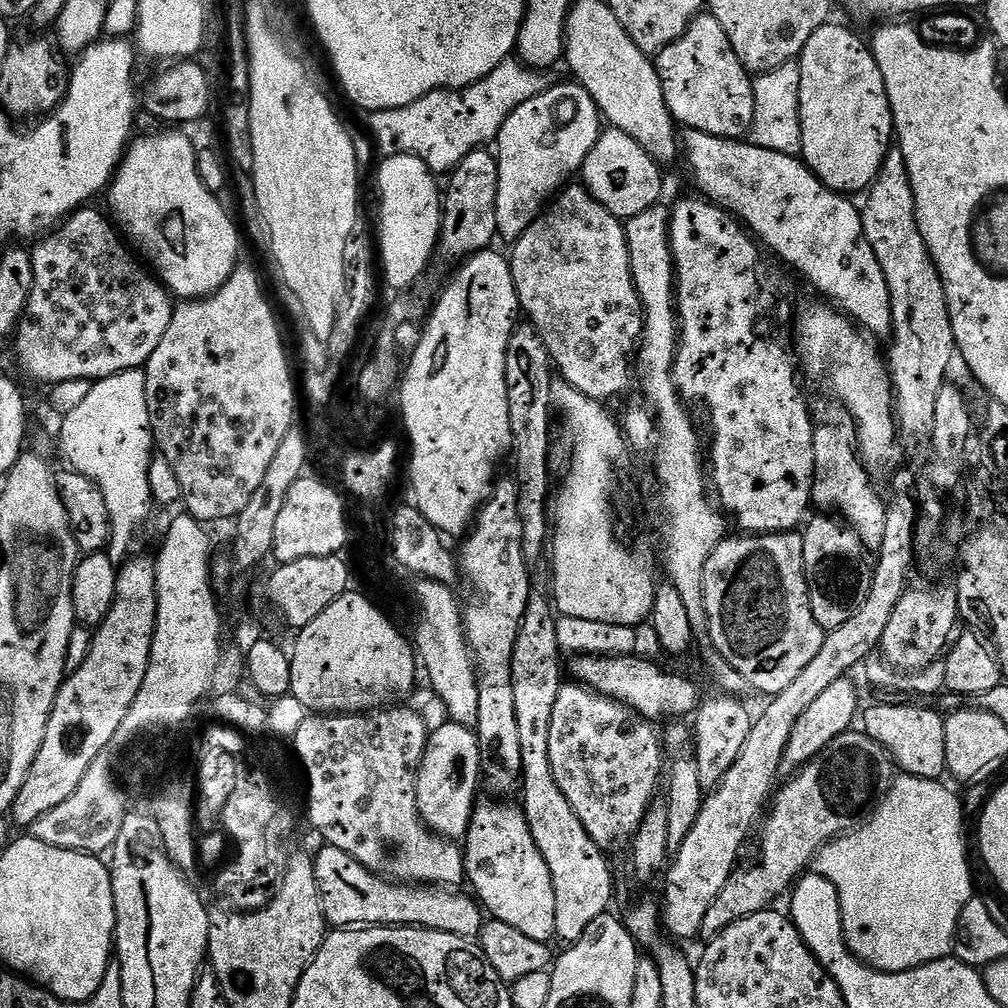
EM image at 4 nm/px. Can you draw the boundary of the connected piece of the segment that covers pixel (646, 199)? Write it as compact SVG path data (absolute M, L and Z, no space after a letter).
M608 126L601 131L597 144L585 159L582 184L591 196L606 206L606 210L610 210L610 214L627 222L661 203L660 191L664 188L664 180L660 172L661 165L657 164L653 156L646 154L646 150L638 146L630 134Z

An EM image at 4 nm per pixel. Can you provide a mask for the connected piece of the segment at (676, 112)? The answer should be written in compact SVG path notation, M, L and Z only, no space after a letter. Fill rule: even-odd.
M710 14L695 16L673 44L655 53L654 63L662 82L666 106L677 125L731 140L739 140L751 133L754 122L753 77L742 66L738 54L734 54L734 46L730 46L730 38L726 30L722 30L718 18Z

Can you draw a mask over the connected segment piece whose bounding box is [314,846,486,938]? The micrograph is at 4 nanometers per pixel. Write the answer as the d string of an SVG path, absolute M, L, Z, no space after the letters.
M324 846L316 856L314 890L320 896L324 919L340 930L349 926L407 926L476 938L486 919L481 905L471 895L463 896L460 890L448 886L385 880L350 858L346 850L331 846Z

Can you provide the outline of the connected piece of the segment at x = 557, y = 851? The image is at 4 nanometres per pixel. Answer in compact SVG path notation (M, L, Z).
M533 591L532 597L520 620L520 632L514 642L512 655L512 685L514 686L514 715L518 720L518 739L522 745L522 793L524 792L524 817L530 826L530 834L542 850L542 858L546 858L546 866L550 866L550 878L554 882L554 926L555 939L565 940L571 946L586 934L586 926L594 922L594 918L605 915L612 904L612 868L608 865L605 849L600 848L590 834L586 834L586 826L574 814L574 806L566 802L566 794L558 790L558 782L554 782L554 770L550 770L550 718L554 714L554 701L558 699L558 690L562 683L562 651L556 633L558 616L554 604L540 593Z

